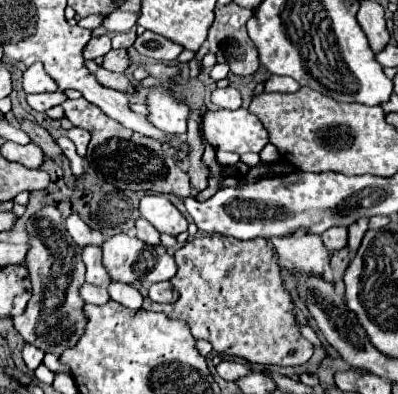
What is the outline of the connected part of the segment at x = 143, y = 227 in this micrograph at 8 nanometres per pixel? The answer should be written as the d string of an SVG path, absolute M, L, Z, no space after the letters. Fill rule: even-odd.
M138 219L136 221L136 231L138 231L138 239L142 239L144 243L150 243L150 245L160 245L160 233L146 221L146 219Z

